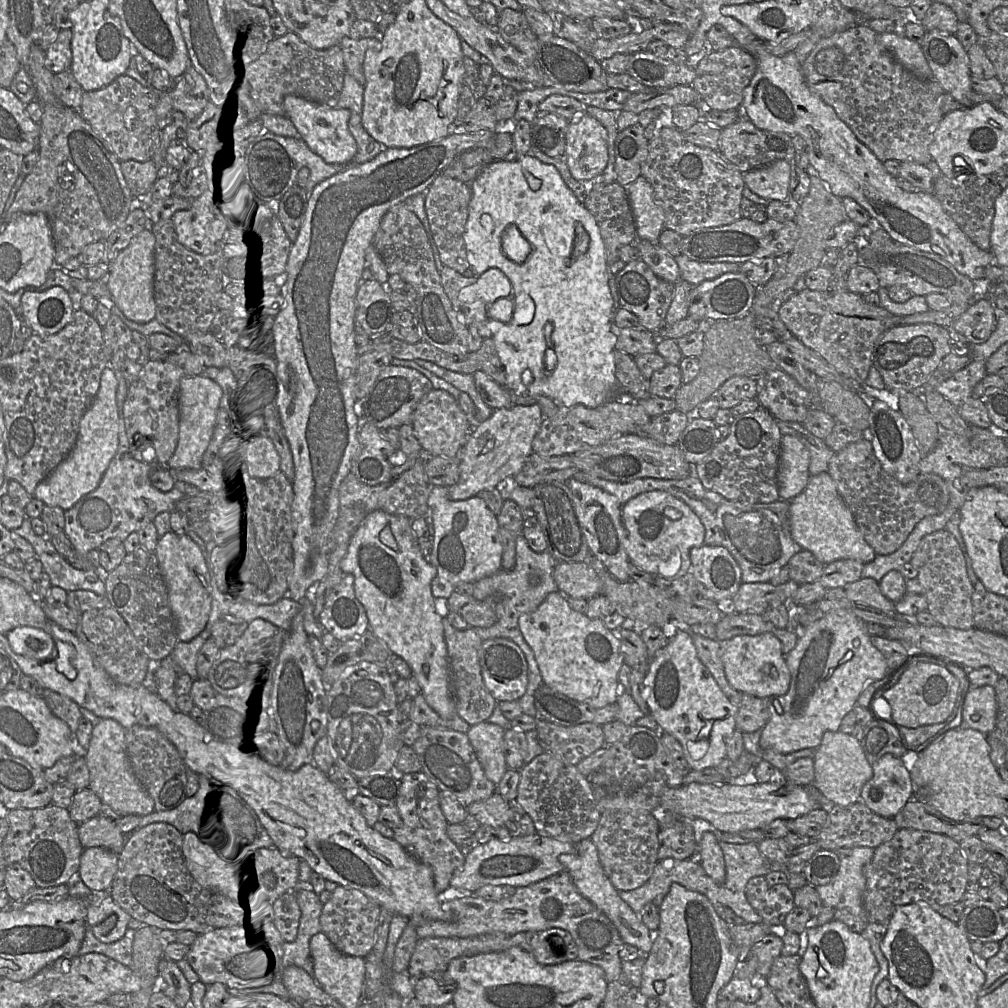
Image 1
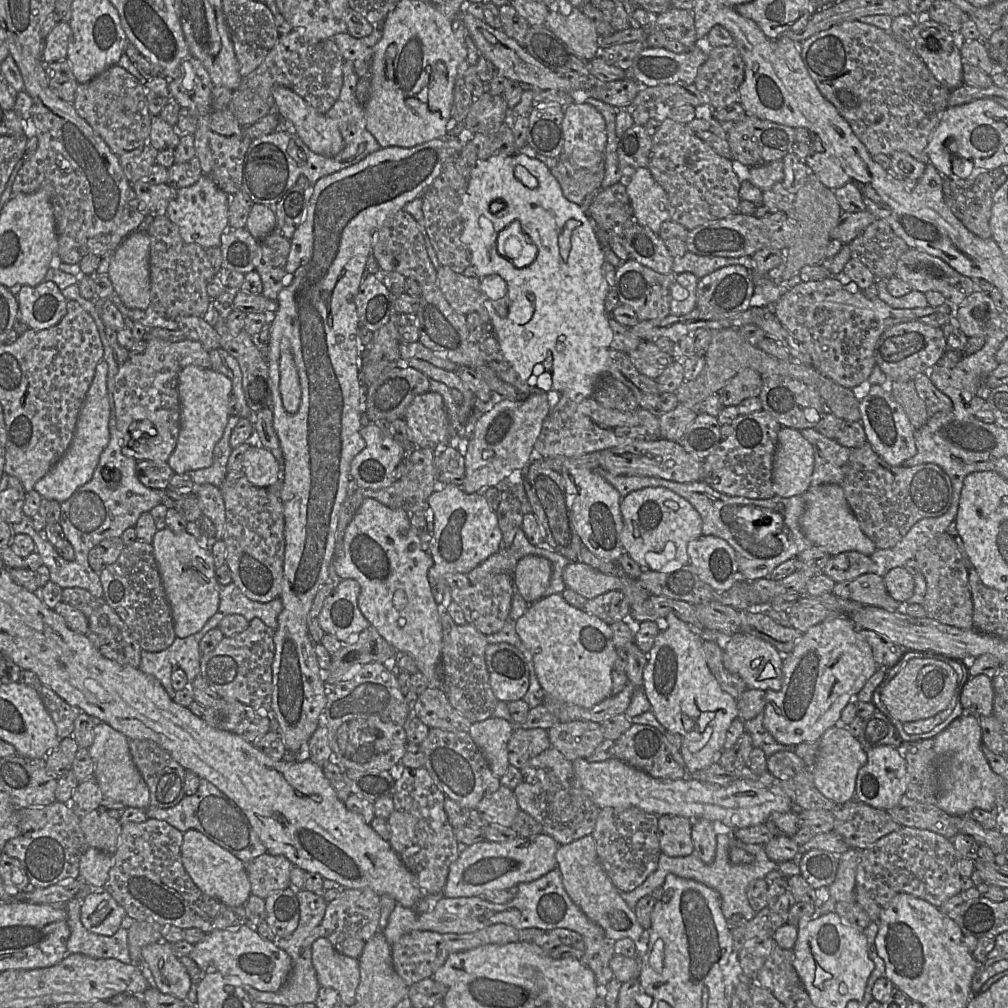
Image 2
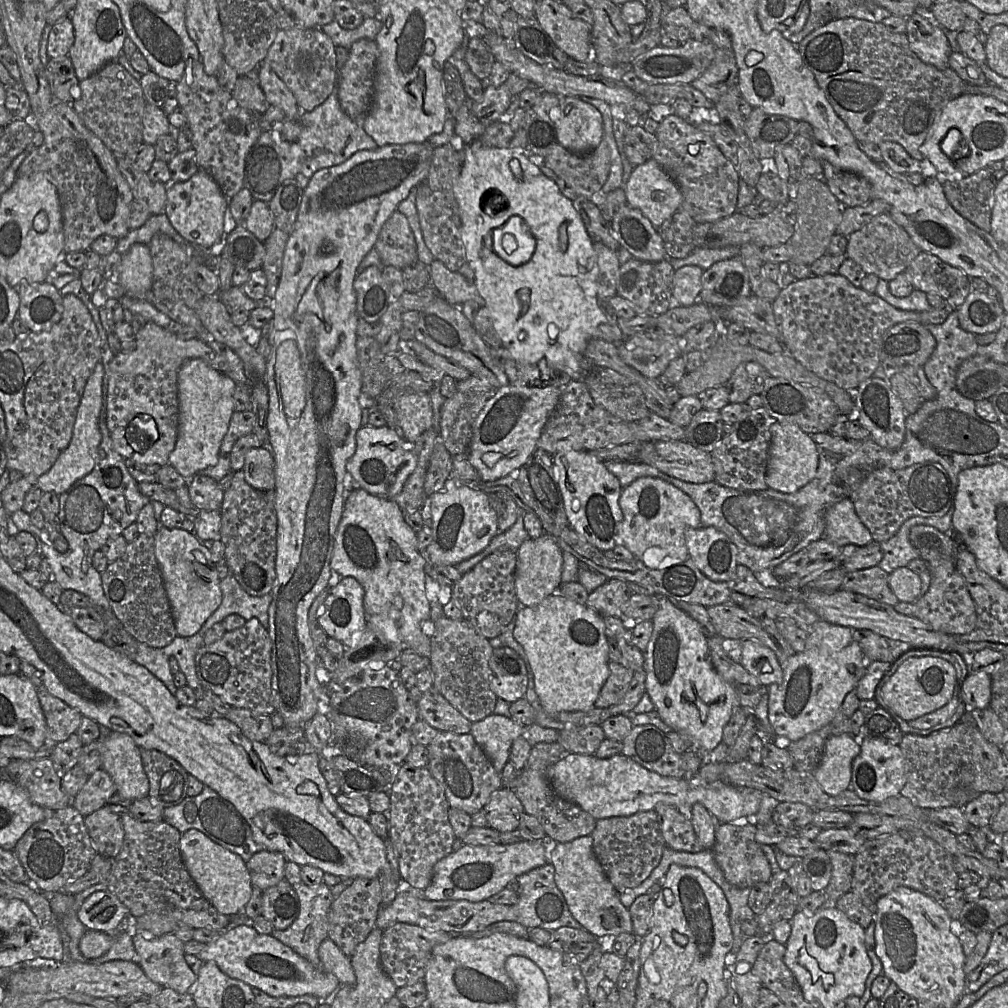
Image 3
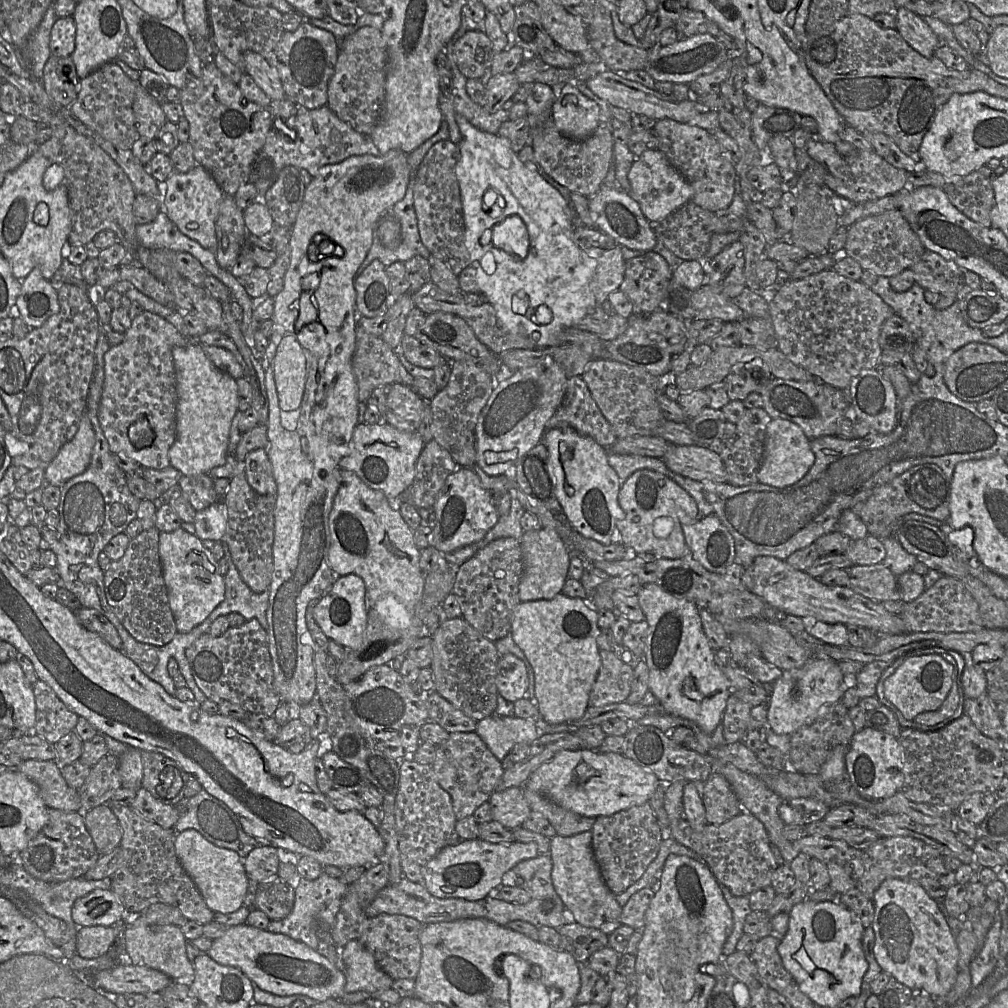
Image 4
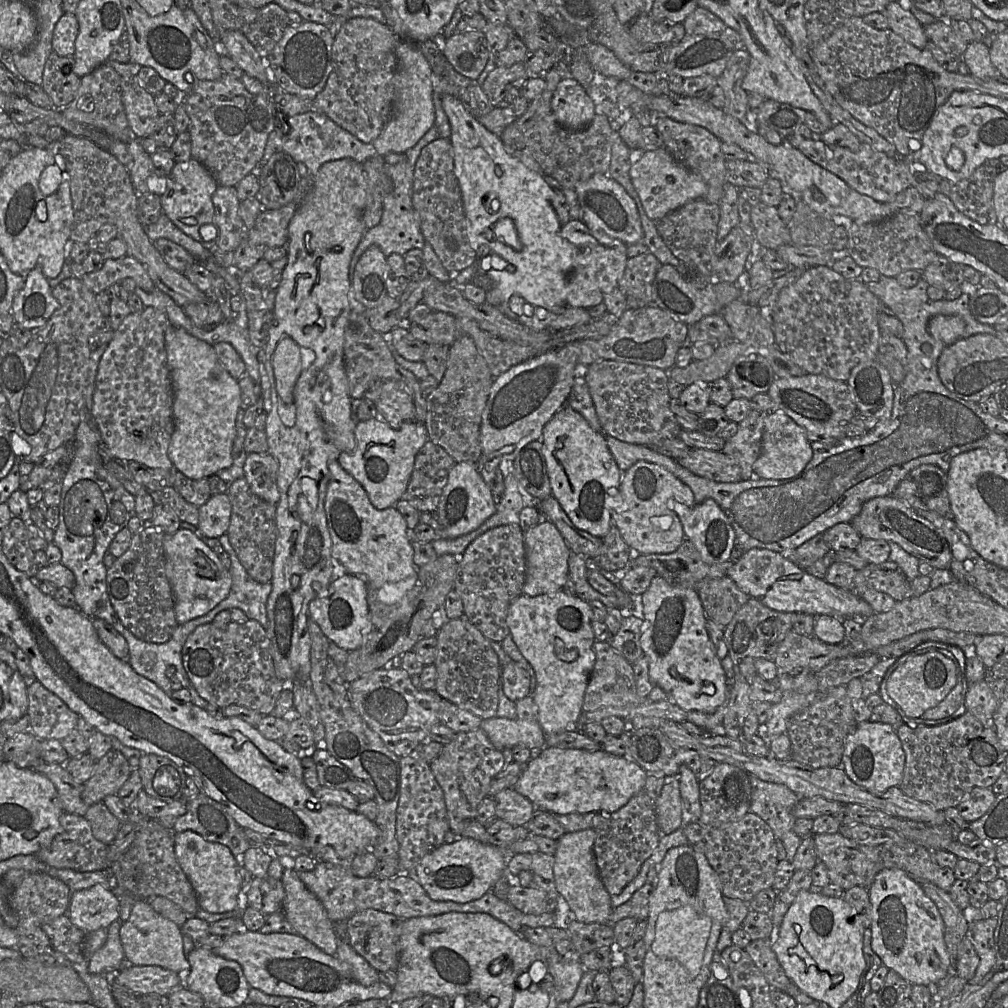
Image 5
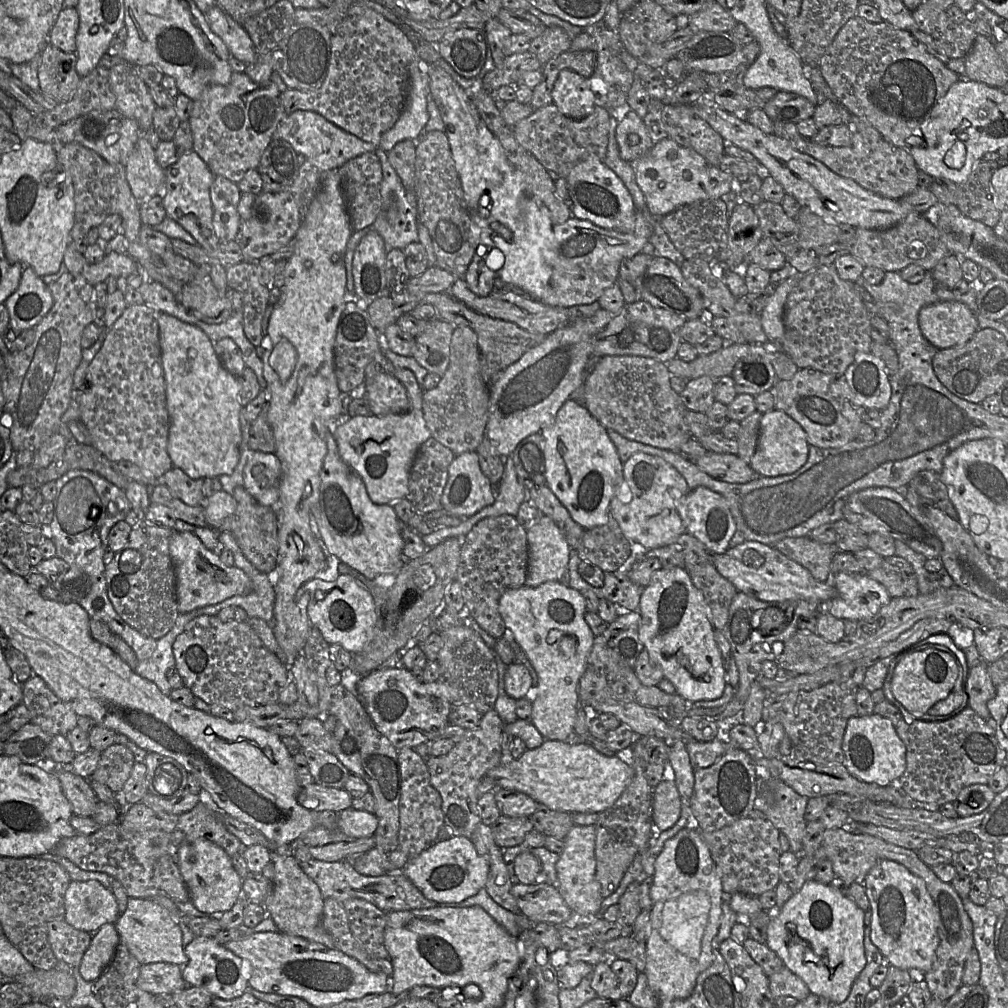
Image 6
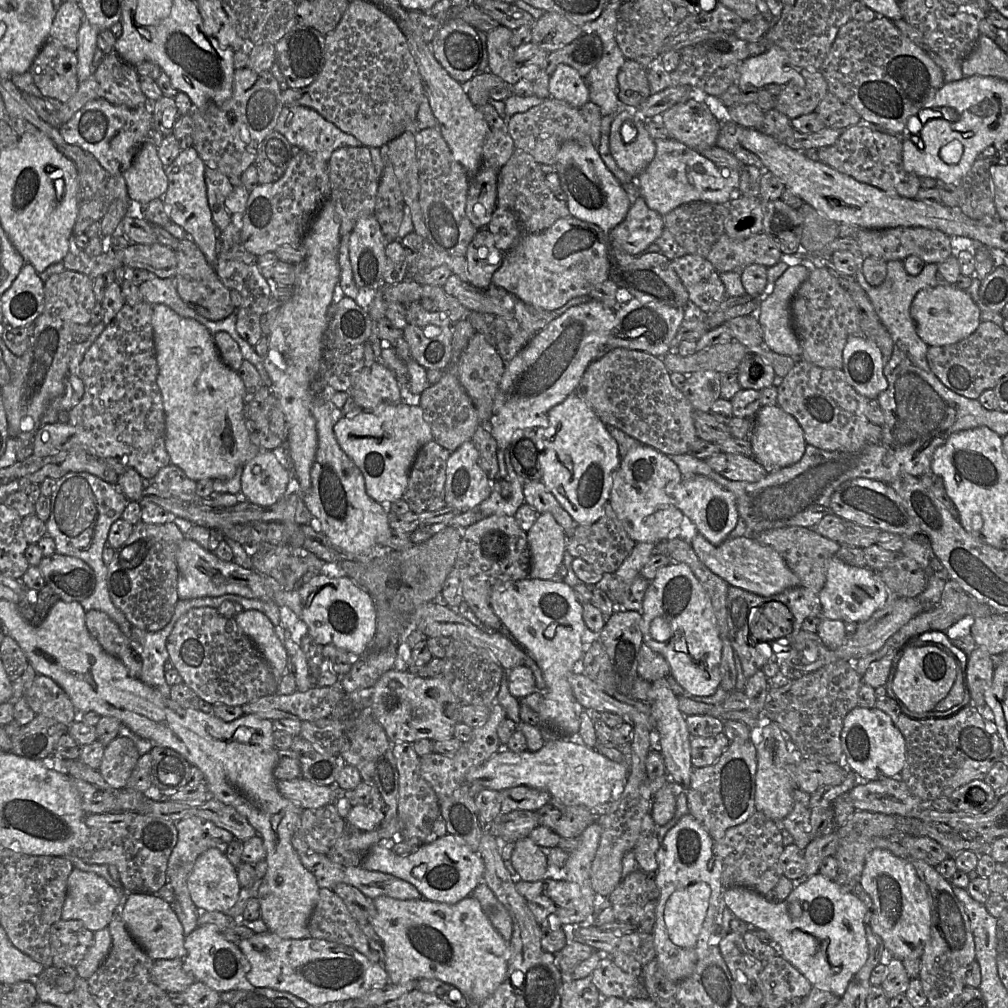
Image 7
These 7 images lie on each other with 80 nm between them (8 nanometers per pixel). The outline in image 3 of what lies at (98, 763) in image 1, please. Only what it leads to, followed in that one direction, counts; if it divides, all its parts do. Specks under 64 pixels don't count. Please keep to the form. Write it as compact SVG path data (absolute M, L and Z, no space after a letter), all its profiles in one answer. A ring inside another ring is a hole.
M110 731L101 742L103 768L112 778L117 793L134 801L149 796L149 780L144 771L140 747L125 734Z

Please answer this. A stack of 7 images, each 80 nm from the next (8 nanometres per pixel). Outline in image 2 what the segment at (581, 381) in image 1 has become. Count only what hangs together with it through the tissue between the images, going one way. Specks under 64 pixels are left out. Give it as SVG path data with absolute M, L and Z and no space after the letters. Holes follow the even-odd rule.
M517 152L511 156L493 156L476 162L462 196L461 224L461 242L467 250L471 266L475 268L476 277L481 280L488 275L497 274L507 284L506 317L502 318L496 313L494 301L488 298L484 299L483 307L489 316L493 335L503 356L520 380L528 388L534 388L538 377L533 374L533 368L536 364L543 363L549 355L552 357L552 367L549 371L552 380L551 391L565 394L574 400L592 397L599 379L607 373L613 331L605 309L608 294L608 284L603 274L605 256L585 212L579 205L564 197L559 182L543 162ZM517 165L525 167L538 180L536 188L529 188L516 178ZM495 201L502 201L504 207L498 212L491 212L490 206ZM514 220L519 221L523 232L537 247L536 257L531 264L523 268L516 268L497 250L498 233Z

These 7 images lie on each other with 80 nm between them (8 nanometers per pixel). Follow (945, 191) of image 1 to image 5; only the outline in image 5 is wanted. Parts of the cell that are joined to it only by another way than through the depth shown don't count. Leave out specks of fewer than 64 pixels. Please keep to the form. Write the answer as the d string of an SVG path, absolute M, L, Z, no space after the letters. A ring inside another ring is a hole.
M1000 163L997 167L982 164L966 179L950 185L948 198L954 206L966 217L983 225L994 225L997 222L996 213L993 207L993 184L997 176L997 168L1003 167Z

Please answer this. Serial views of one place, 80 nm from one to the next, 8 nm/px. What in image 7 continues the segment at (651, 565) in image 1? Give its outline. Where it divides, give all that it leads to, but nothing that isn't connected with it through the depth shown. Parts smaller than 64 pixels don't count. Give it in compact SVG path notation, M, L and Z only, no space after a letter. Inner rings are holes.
M641 444L632 448L620 460L619 468L614 474L614 482L610 494L610 503L618 519L622 523L629 537L636 543L653 543L666 541L668 535L680 526L684 514L674 505L672 499L666 494L665 486L669 482L679 483L682 476L677 465L670 457L653 447Z

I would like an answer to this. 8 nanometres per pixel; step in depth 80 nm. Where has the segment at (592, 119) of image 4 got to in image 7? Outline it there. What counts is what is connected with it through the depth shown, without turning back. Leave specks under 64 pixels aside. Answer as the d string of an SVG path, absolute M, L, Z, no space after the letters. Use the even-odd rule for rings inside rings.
M560 64L549 80L551 98L580 107L589 102L589 90L584 79L572 67Z

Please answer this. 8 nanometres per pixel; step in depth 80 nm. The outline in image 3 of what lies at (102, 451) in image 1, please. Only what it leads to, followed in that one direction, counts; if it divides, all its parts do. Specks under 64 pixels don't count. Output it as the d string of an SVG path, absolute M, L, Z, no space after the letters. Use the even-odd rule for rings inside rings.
M98 362L84 388L84 392L77 409L77 417L69 445L57 458L54 465L37 480L36 486L42 492L54 492L57 495L60 495L74 482L83 478L92 471L95 465L96 453L102 439L99 428L99 417L102 406L103 376L103 364L102 362Z

